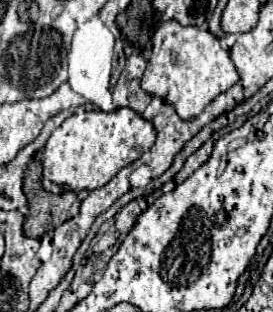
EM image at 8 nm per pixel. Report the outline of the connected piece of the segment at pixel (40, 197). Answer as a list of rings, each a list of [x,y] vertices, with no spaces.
[[[32,161],[24,171],[24,193],[28,197],[28,217],[24,221],[24,233],[28,237],[42,237],[56,229],[80,209],[78,193],[66,191],[62,195],[48,193],[40,181],[40,161]]]

